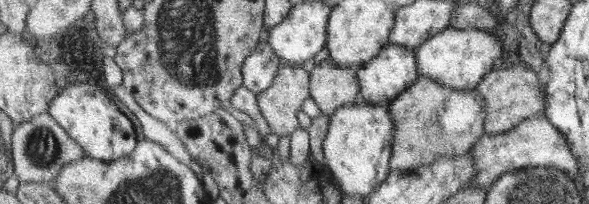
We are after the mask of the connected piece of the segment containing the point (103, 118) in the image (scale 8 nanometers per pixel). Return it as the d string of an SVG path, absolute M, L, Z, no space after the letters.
M71 85L61 89L51 102L49 113L58 120L74 141L84 148L85 155L104 161L132 156L138 141L132 121L118 109L118 105L94 85Z

